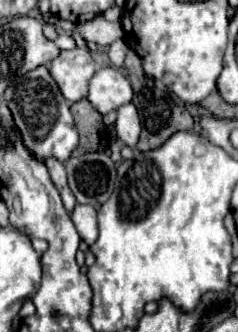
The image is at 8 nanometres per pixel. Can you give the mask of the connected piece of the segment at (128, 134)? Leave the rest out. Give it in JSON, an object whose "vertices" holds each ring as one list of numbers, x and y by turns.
{"vertices":[[126,103,118,109,118,119,116,119,116,135,120,141,124,141,128,147,136,147,138,137,140,137,140,117,134,107,134,103]]}

